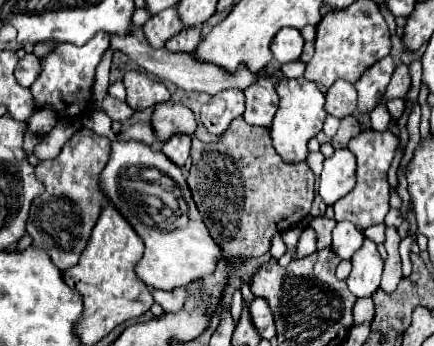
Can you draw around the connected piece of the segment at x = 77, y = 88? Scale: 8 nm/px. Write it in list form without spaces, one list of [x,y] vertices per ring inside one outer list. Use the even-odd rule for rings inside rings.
[[[97,33],[91,41],[87,41],[81,47],[61,43],[55,47],[53,53],[41,59],[41,75],[39,79],[31,85],[33,97],[35,97],[35,107],[47,107],[51,105],[61,119],[73,119],[73,117],[83,117],[91,109],[91,99],[93,99],[93,79],[95,79],[95,67],[99,65],[103,53],[109,49],[109,39],[111,35],[107,33]]]

